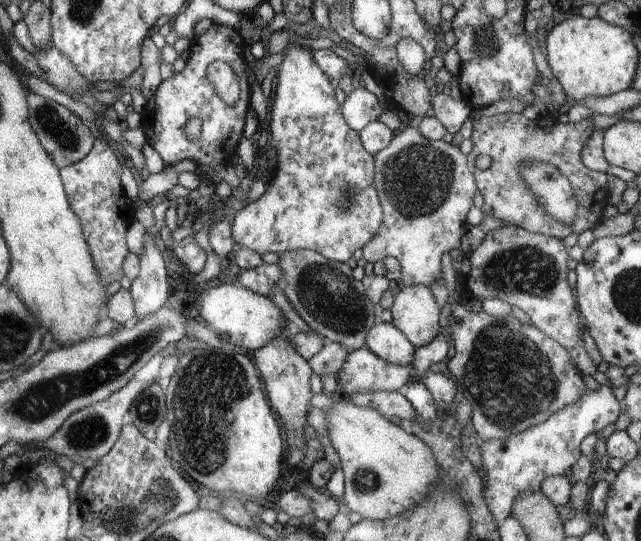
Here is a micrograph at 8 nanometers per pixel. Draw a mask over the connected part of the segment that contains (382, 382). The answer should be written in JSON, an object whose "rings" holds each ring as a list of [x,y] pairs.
{"rings":[[[368,347],[349,351],[336,378],[342,396],[348,398],[354,392],[394,392],[412,378],[412,367],[394,366],[382,360]]]}

